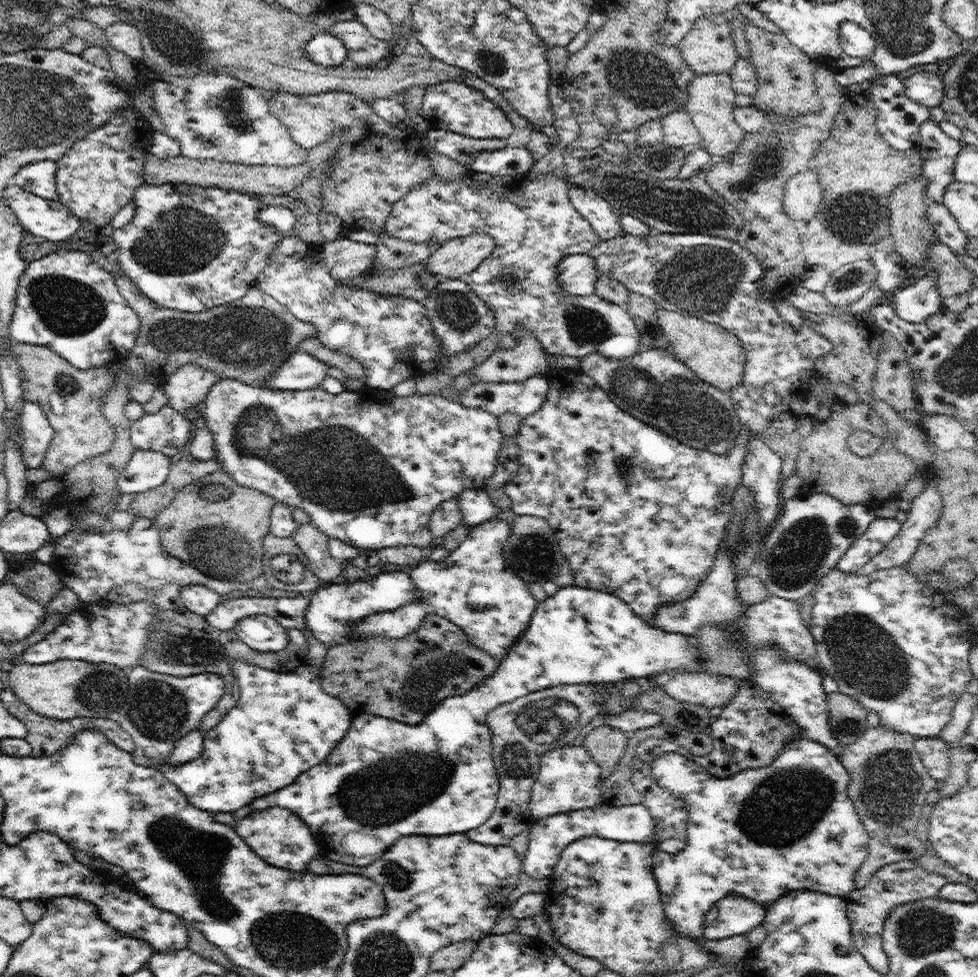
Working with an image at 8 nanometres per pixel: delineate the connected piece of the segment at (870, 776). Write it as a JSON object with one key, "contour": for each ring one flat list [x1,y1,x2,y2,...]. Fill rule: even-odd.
{"contour":[[878,725,868,727,860,739,845,745,840,752,840,760,849,775,847,793,870,836,867,857,854,875,853,883,858,890,869,883,879,868,901,860,915,860,925,853,926,844,920,835,920,820,925,816,927,794,930,790,936,790,937,781,926,772,921,756,915,749,915,739,911,734]]}

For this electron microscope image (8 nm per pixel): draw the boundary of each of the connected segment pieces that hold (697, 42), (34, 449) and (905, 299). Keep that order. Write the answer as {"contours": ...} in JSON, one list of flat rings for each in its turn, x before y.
{"contours":[[[705,14,701,16,691,26,690,32,680,41,680,47,683,59,686,64,695,72,700,74,722,74,729,73,739,59,738,53,734,48,734,40,732,39,733,30,730,15,722,14]],[[28,401,26,410,19,416,22,417,22,458,28,469,35,469,43,463,54,436,54,428,48,423,43,408,35,401]],[[928,271,921,279,899,289,892,297,894,314,906,322,926,322,943,308,943,299,936,284,937,274]]]}

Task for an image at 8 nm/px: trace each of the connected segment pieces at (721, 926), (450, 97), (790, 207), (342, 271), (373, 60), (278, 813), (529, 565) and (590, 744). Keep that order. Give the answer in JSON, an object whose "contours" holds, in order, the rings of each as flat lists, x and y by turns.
{"contours":[[[730,896,716,902,704,917,704,936,708,940,745,935,763,924,766,906,742,896]],[[458,81,427,86,421,115,431,130,452,131,472,138,508,138,514,129,506,113,492,100,466,84]],[[811,167,786,183,783,207,792,222,810,222,816,216,818,206,823,201,818,182,817,171]],[[347,237,324,244,324,262,332,278,340,284,362,274,373,266,376,245,353,242]],[[356,19,336,22,329,32,342,41,347,54,357,65,381,66,392,55,391,46,374,38,366,26]],[[274,807,260,812,250,812,246,818,234,822,236,826,232,828,238,836,268,864,293,871,306,871,310,860,320,857,319,846,306,823,286,808]],[[518,515,511,524,510,536,503,546,503,557,509,568,528,583,554,581,566,557,552,532,551,526,543,518,532,515]],[[608,724,594,728,591,733,586,735,583,745,587,748,594,762,600,766,601,782,605,782,616,769,618,761,625,753,628,739,627,734,608,726]]]}

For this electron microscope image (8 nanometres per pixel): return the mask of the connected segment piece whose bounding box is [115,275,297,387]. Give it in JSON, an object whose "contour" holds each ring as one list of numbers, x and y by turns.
{"contour":[[115,276,120,295,135,310,141,328,136,339,134,356,142,358,150,374,165,379,180,366,196,364,213,370,221,379,238,379,250,386,261,386,278,370,294,352,296,346,288,346,290,326,288,320,296,320,286,306,279,304,264,291,253,287,240,301,214,306,200,313,164,308,152,302,127,277]]}

